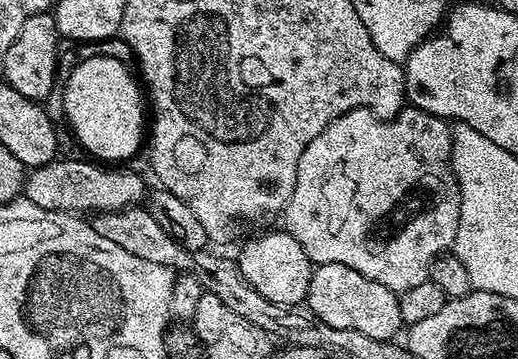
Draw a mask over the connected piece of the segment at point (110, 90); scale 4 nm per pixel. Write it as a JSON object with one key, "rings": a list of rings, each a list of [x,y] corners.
{"rings":[[[87,58],[63,80],[65,116],[78,142],[90,152],[86,153],[101,162],[125,162],[128,156],[143,148],[143,137],[147,132],[147,104],[138,77],[134,73],[133,77],[129,71],[130,65],[115,58]]]}

